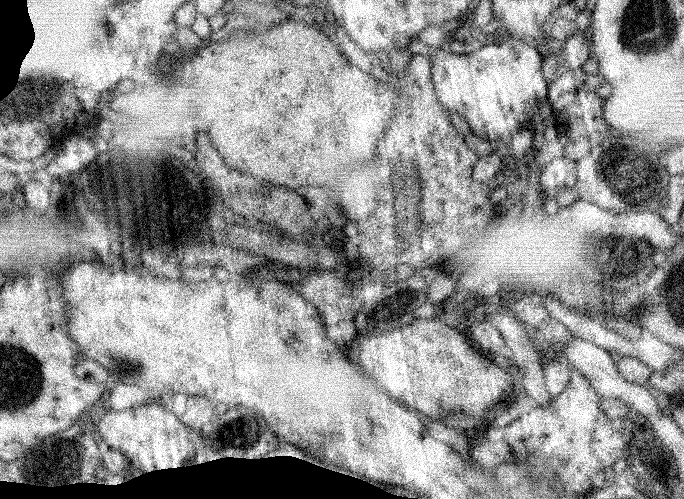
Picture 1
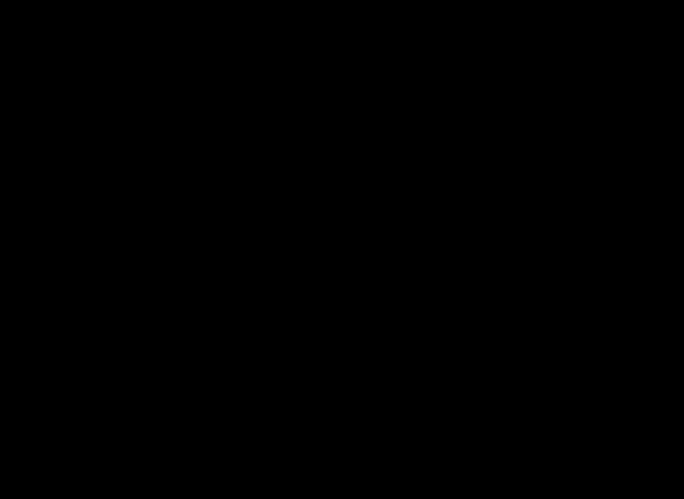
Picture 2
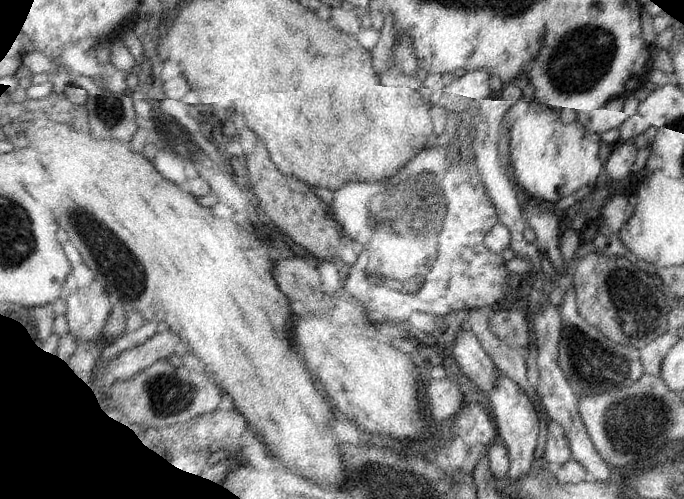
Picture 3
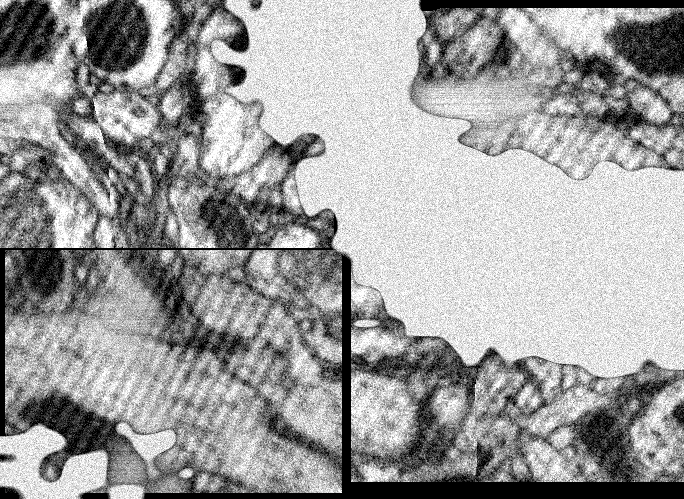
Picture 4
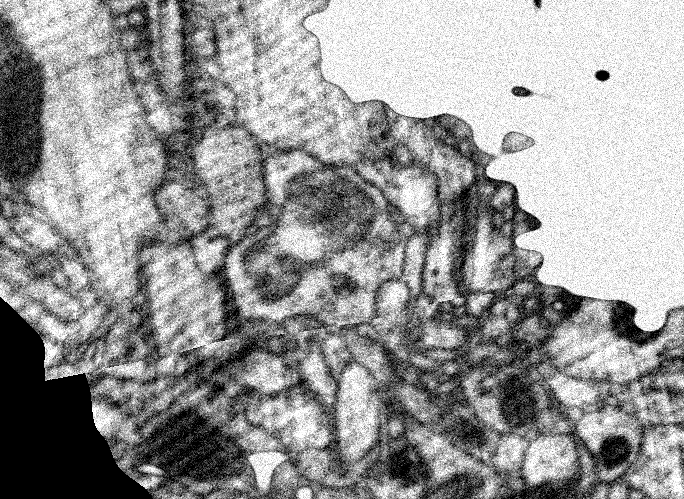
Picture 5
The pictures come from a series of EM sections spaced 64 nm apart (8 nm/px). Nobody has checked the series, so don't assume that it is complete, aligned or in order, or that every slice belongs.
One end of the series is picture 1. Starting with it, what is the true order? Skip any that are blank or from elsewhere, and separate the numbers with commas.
1, 3, 4, 5

